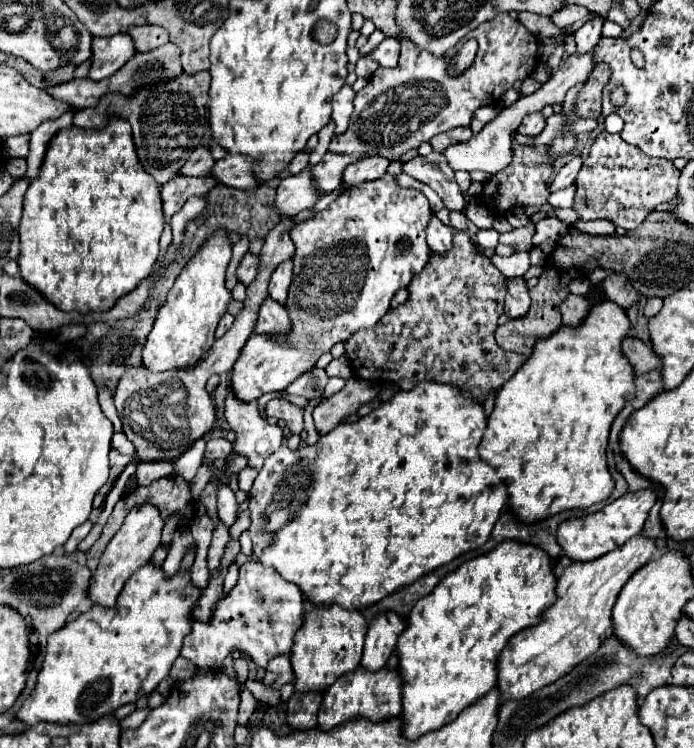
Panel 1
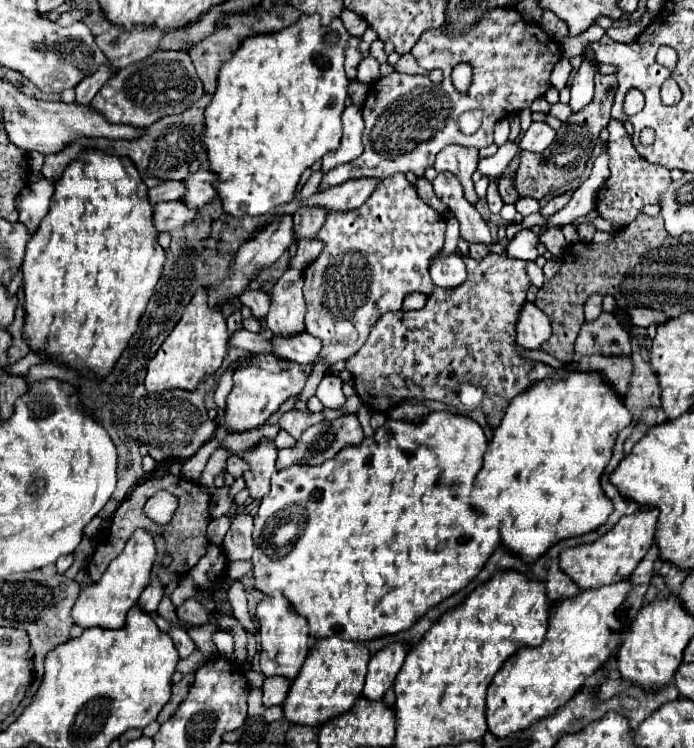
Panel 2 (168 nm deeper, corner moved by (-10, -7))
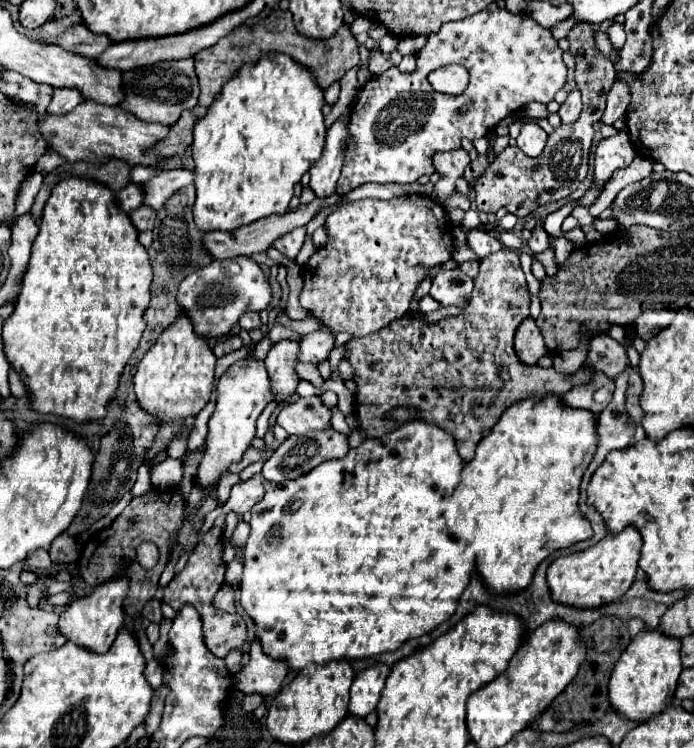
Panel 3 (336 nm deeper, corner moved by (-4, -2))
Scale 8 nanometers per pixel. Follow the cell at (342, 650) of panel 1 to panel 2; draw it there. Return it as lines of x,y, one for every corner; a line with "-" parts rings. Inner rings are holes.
322,638
310,650
302,670
292,680
290,692
284,700
284,714
286,720
294,724
308,724
308,726
322,726
334,718
334,714
342,714
354,704
354,698
364,688
366,680
366,666
370,660
370,650
362,642
346,642
346,640
332,640

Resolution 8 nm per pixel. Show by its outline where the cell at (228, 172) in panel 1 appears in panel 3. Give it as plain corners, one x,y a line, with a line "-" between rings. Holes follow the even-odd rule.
172,169
172,171
162,171
142,183
144,191
144,205
152,209
160,209
164,205
164,199
168,199
176,189
182,189
184,185
192,183
192,171
186,169

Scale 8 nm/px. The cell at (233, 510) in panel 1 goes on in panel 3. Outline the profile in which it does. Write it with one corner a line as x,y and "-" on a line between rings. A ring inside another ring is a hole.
236,554
236,557
232,562
226,565
226,572
225,572
225,581
232,585
239,577
242,576
243,573
243,565
237,558
239,555

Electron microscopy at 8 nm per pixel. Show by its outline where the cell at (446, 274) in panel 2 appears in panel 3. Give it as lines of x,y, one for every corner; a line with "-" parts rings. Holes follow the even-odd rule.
440,269
432,281
430,297
434,297
444,307
450,305
462,307
468,303
472,289
474,289
472,279
466,277
460,269
450,269
450,271

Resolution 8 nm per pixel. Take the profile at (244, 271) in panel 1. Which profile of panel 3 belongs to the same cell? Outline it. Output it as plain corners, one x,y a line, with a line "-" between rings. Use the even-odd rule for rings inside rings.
246,313
242,319
240,319
240,329
244,329
244,331
252,331
252,329
258,329
258,327
262,327
262,323
260,323
260,317
256,315
256,313

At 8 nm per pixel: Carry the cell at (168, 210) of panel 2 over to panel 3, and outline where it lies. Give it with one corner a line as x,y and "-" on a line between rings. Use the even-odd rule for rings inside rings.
142,205
140,209
134,209
132,213
128,213
128,217
130,217
130,221
132,221
132,225
136,227
138,233
152,229
152,225
156,223
154,209
148,209
146,205

